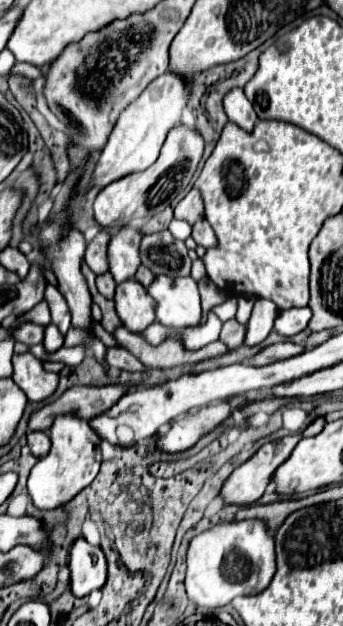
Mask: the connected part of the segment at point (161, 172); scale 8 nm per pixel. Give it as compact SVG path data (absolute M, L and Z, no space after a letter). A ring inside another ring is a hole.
M186 126L172 128L162 146L158 160L150 168L130 174L130 176L124 176L98 192L98 196L94 198L94 204L92 204L94 220L98 224L102 224L102 228L112 228L112 226L120 228L120 226L130 224L132 220L144 220L144 218L154 216L156 212L164 210L170 202L170 194L182 182L196 176L198 164L202 158L202 150L204 150L204 142L198 132L188 130Z

